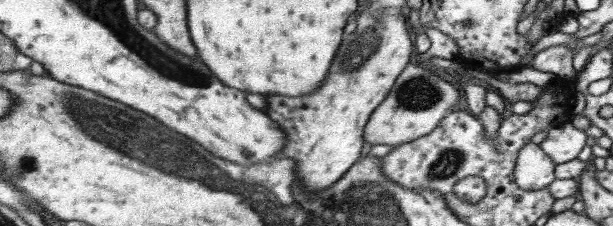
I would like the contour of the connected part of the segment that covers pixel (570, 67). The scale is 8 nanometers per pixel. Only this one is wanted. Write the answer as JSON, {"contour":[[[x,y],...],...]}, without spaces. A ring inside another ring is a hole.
{"contour":[[[561,44],[541,50],[531,60],[530,67],[555,73],[559,78],[564,78],[576,73],[574,59],[575,53]]]}

